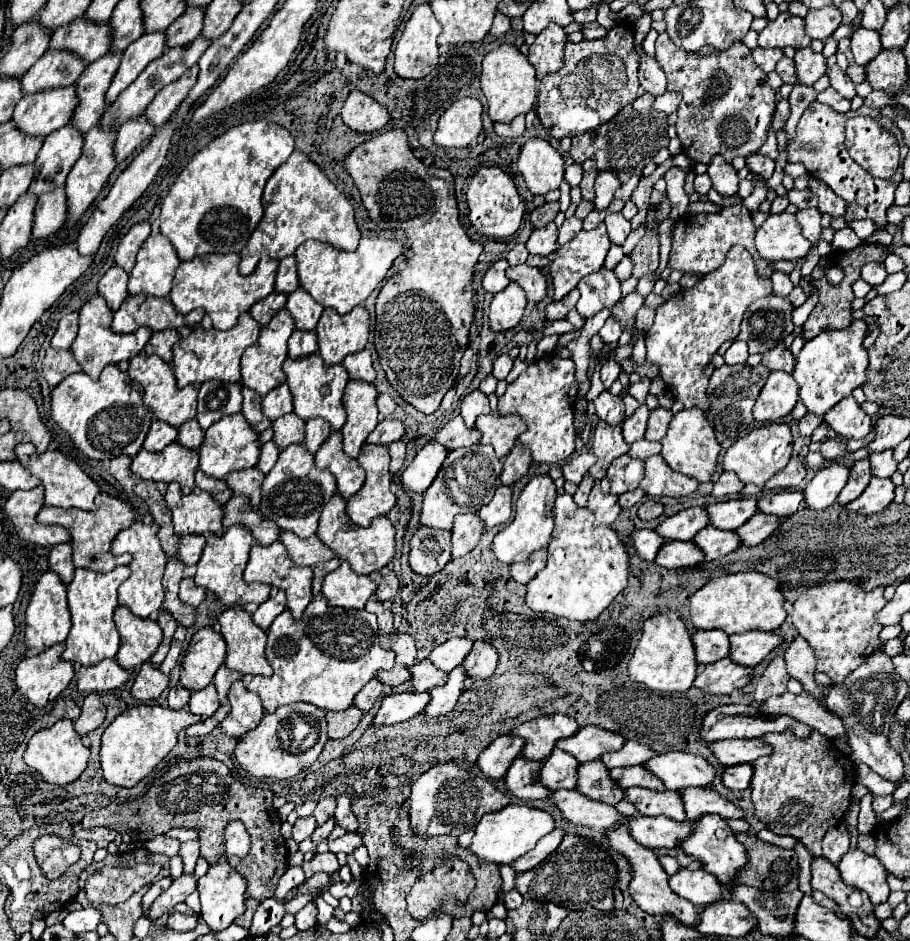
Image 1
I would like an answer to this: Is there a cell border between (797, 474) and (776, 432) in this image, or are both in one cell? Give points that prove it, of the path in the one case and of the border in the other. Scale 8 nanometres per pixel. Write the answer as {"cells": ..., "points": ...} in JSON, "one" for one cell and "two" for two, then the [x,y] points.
{"cells":"two","points":[[764,486],[777,471],[785,468],[785,465],[787,465],[792,457]]}

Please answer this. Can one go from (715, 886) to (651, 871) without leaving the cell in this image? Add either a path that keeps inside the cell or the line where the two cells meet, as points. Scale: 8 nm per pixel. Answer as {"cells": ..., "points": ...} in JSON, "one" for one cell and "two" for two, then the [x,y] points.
{"cells":"two","points":[[670,876],[669,885],[671,889],[679,897],[690,901],[701,909]]}

